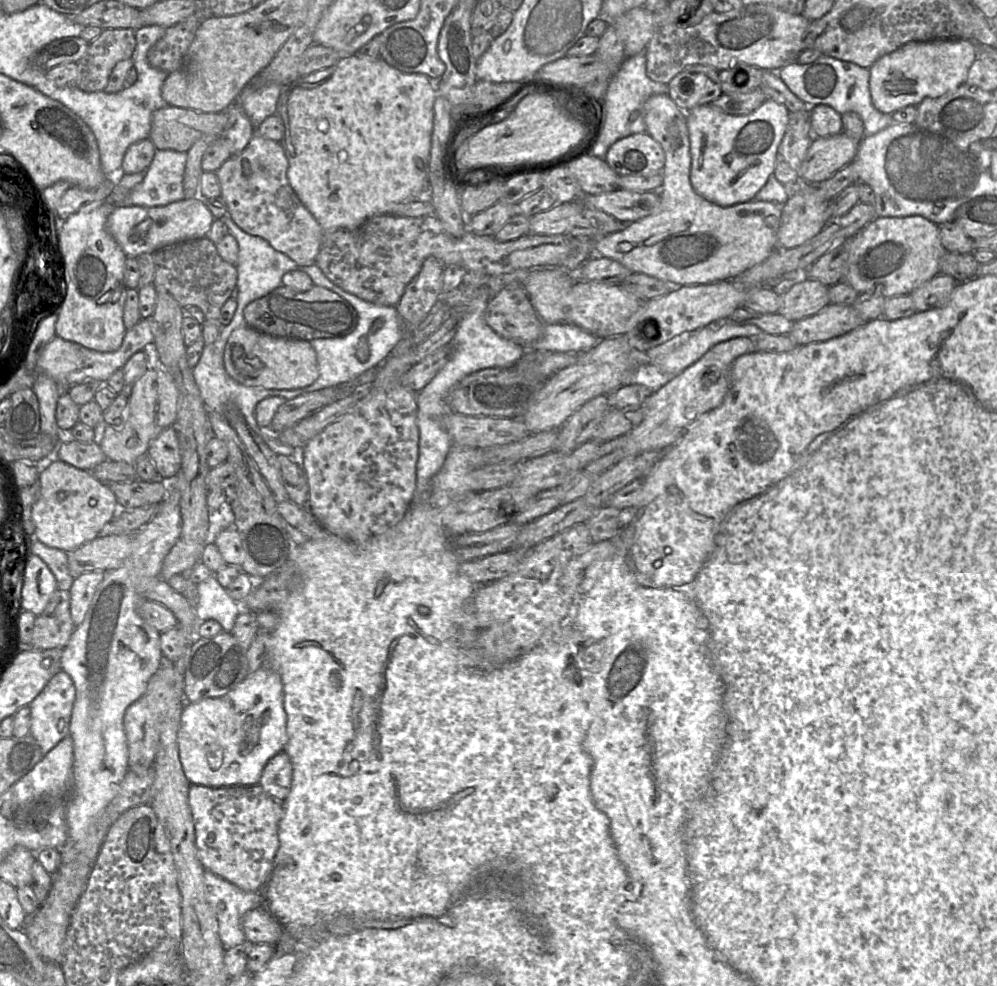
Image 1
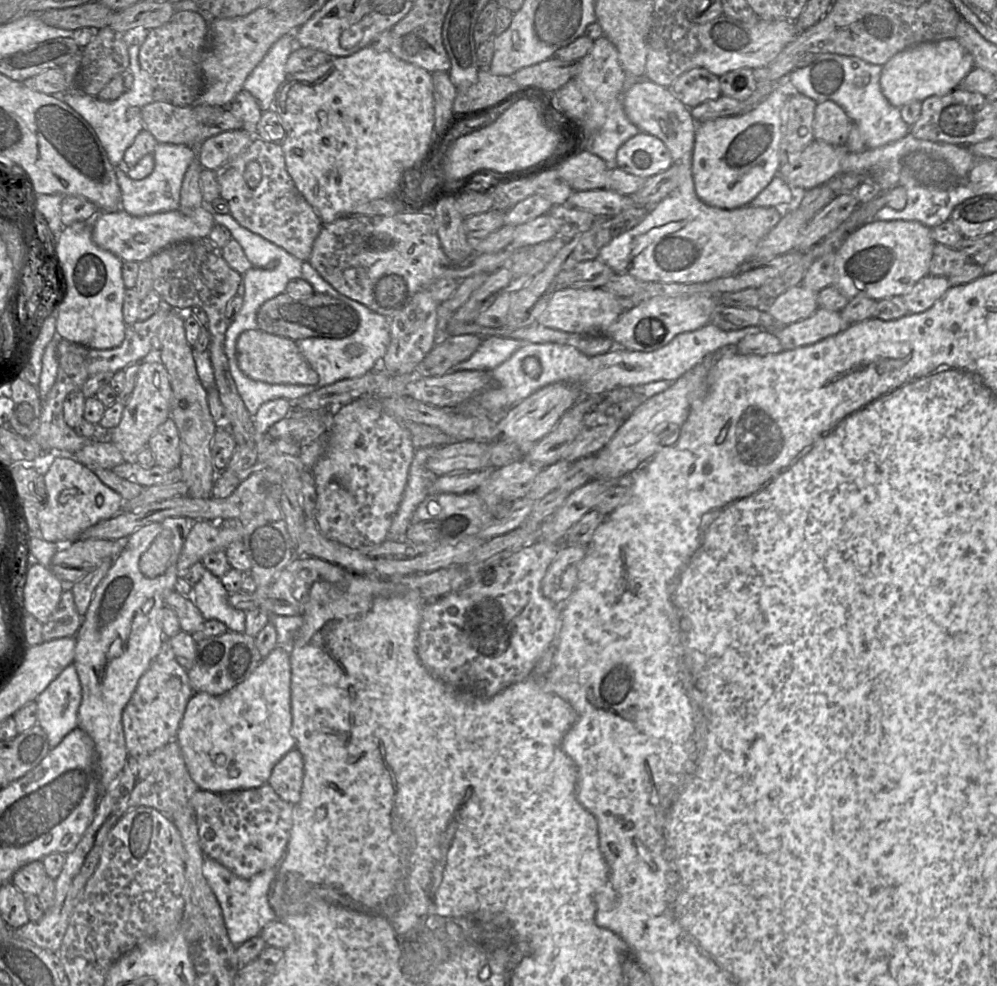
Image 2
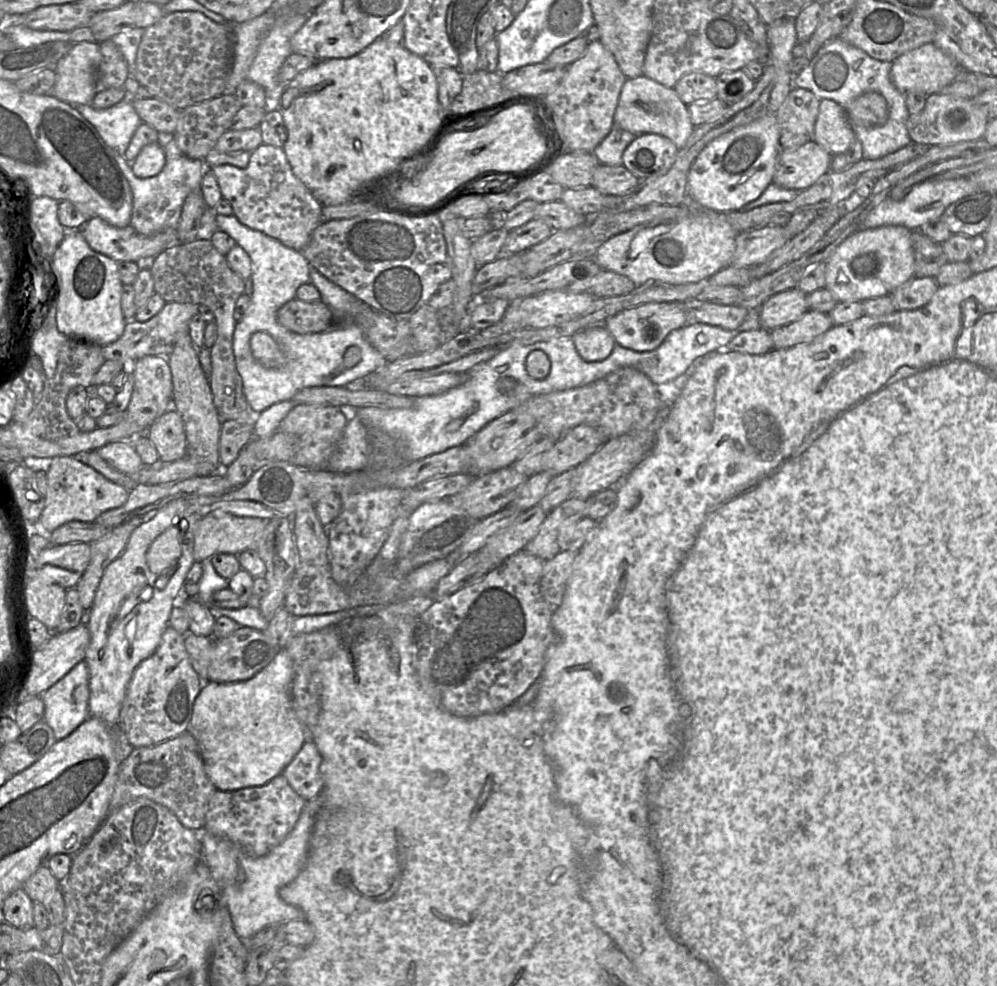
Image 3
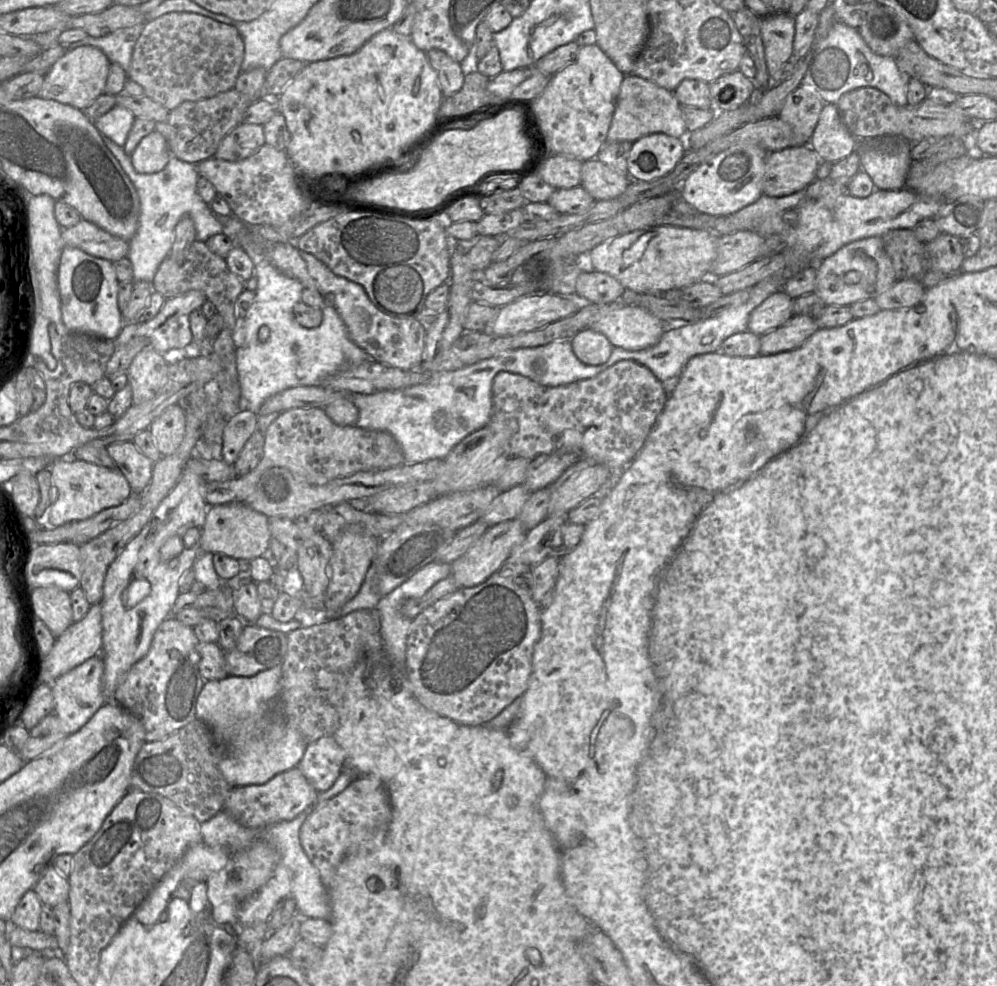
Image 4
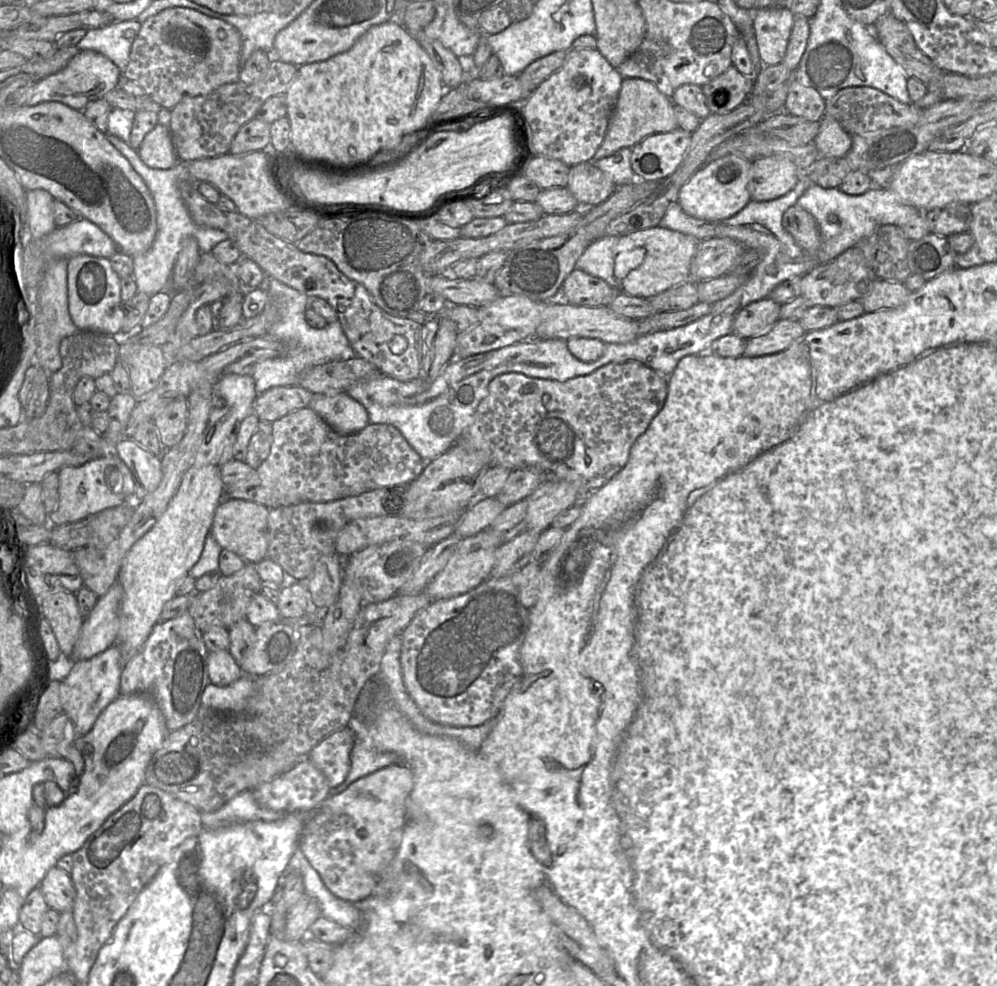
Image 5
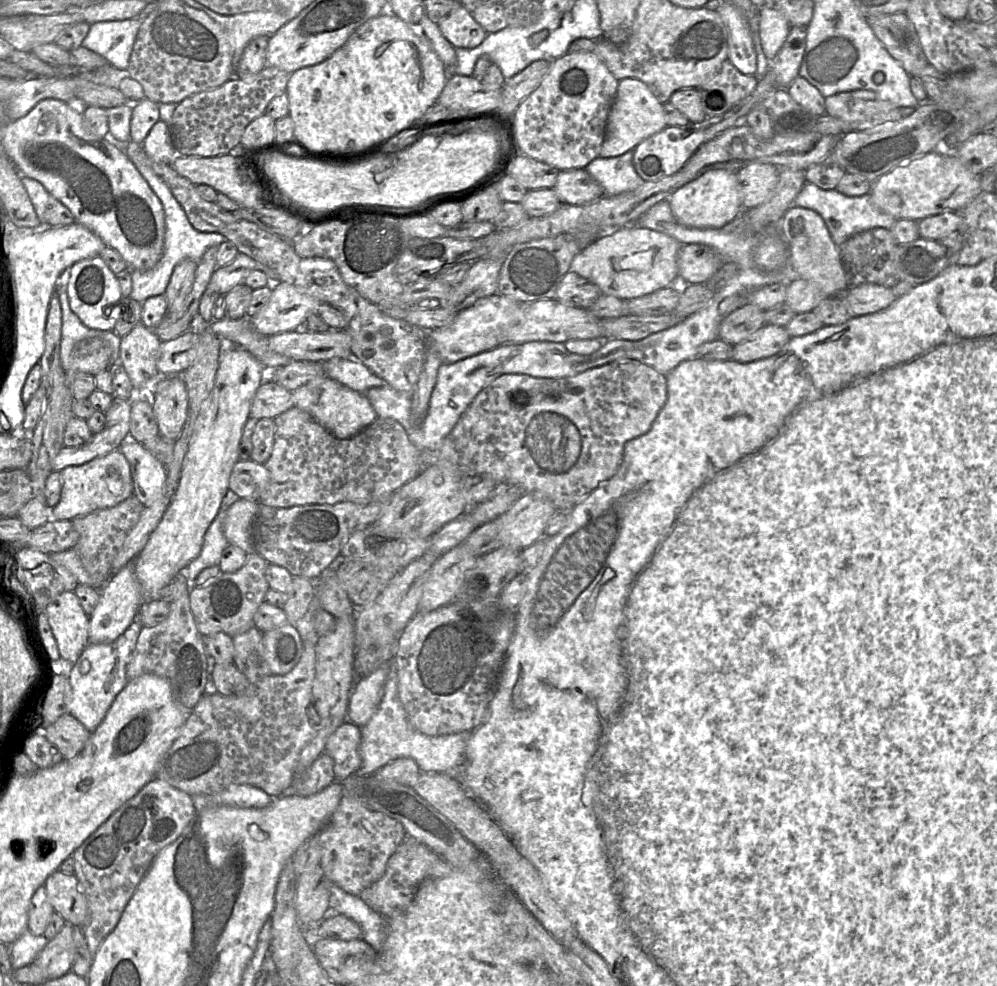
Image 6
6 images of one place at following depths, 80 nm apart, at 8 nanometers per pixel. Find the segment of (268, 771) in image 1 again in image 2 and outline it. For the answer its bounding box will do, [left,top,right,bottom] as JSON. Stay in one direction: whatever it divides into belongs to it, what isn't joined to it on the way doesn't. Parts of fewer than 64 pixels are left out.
[267,748,304,804]

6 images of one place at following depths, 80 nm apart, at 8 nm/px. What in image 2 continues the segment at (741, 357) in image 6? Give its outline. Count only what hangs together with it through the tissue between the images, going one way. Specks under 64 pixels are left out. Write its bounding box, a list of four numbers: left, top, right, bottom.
[773,308,848,351]

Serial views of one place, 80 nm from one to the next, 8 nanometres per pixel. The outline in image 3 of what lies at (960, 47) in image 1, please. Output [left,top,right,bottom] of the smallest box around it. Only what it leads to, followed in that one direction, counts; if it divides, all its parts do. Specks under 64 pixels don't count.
[890,42,964,96]

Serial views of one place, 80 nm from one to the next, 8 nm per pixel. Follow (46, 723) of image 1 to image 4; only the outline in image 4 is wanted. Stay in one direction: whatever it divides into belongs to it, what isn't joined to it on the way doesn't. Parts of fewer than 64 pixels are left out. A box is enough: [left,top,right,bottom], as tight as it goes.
[52,653,105,734]

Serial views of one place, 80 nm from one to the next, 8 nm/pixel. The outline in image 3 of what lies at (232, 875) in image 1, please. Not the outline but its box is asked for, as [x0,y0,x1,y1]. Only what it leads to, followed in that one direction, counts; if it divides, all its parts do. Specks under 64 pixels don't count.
[203,774,307,857]

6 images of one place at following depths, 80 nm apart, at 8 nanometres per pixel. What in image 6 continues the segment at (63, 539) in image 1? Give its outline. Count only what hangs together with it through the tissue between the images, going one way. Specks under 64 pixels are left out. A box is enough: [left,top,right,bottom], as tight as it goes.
[51,449,134,520]

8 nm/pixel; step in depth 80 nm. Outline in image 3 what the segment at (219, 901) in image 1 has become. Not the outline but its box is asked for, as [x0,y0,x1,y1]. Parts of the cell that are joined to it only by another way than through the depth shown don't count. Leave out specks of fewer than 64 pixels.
[200,796,322,940]

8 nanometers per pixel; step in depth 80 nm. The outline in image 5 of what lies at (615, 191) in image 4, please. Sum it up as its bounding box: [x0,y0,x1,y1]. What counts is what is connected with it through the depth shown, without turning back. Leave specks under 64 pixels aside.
[566,161,617,207]

